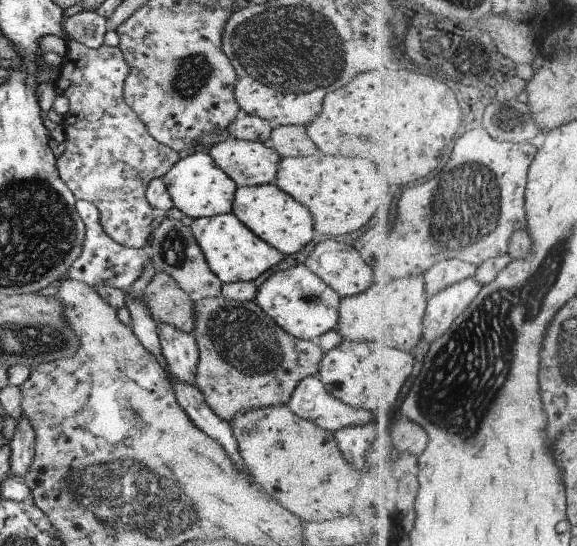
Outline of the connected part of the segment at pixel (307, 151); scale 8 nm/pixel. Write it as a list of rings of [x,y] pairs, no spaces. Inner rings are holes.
[[[280,125],[270,130],[270,140],[275,153],[281,157],[310,156],[314,144],[305,135],[304,126]]]

